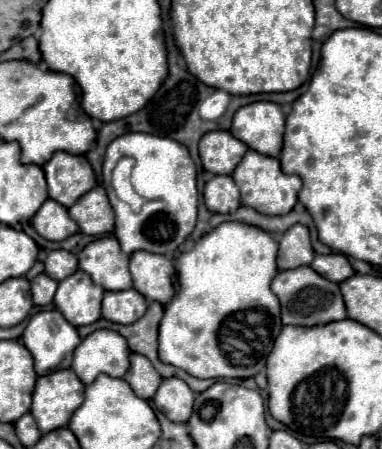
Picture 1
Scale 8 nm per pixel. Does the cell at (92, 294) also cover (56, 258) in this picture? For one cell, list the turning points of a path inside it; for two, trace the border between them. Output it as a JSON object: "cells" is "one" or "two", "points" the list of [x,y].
{"cells":"two","points":[[59,282],[62,281],[62,279],[67,279],[70,275],[73,275],[77,270],[79,270]]}

